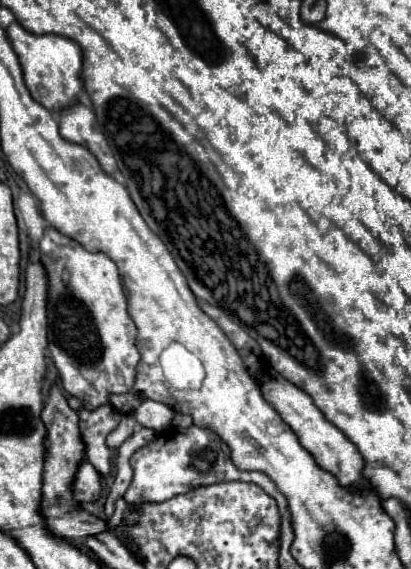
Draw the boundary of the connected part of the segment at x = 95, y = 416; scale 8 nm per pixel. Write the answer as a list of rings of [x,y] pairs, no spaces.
[[[102,405],[96,411],[78,409],[80,437],[84,441],[84,453],[94,469],[108,479],[112,475],[112,449],[106,445],[106,435],[120,423],[120,413],[112,405]]]

